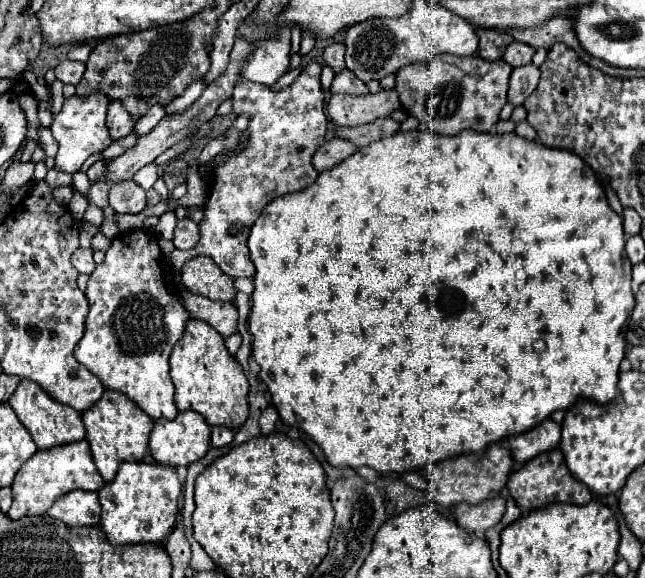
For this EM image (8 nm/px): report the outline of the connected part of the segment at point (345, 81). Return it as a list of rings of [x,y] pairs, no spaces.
[[[344,68],[342,72],[338,72],[334,76],[332,82],[332,92],[346,92],[346,94],[368,94],[368,88],[362,80],[356,78],[354,72],[350,72],[348,68]]]

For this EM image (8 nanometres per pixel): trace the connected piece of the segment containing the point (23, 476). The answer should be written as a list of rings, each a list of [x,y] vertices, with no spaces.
[[[76,440],[72,444],[60,444],[48,450],[38,450],[32,458],[28,458],[22,468],[18,470],[14,482],[12,482],[12,508],[8,516],[12,520],[18,520],[22,516],[40,516],[44,514],[52,502],[70,490],[100,490],[104,486],[104,480],[100,472],[94,466],[90,444],[86,440]]]

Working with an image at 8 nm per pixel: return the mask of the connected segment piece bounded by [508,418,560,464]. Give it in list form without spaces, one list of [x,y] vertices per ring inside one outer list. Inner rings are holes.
[[[550,418],[524,434],[508,438],[508,446],[516,464],[524,464],[532,460],[532,456],[538,456],[548,448],[556,448],[558,442],[560,442],[560,424],[556,424]]]

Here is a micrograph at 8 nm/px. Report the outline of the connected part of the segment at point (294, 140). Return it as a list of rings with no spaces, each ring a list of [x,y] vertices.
[[[312,60],[302,74],[284,90],[252,84],[242,80],[232,94],[232,112],[248,114],[246,146],[234,154],[218,158],[214,166],[212,186],[208,190],[204,218],[200,222],[200,240],[190,250],[174,250],[168,262],[174,270],[182,270],[184,262],[194,256],[210,256],[226,274],[234,278],[254,276],[256,268],[248,254],[248,232],[260,212],[278,196],[300,192],[310,186],[318,172],[312,166],[312,154],[324,142],[326,114],[324,92],[320,88],[320,64]]]

